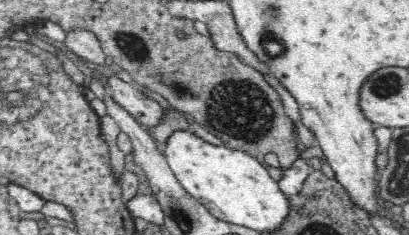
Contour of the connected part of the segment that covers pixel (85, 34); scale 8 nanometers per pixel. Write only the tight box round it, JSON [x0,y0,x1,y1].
[64,27,106,64]

